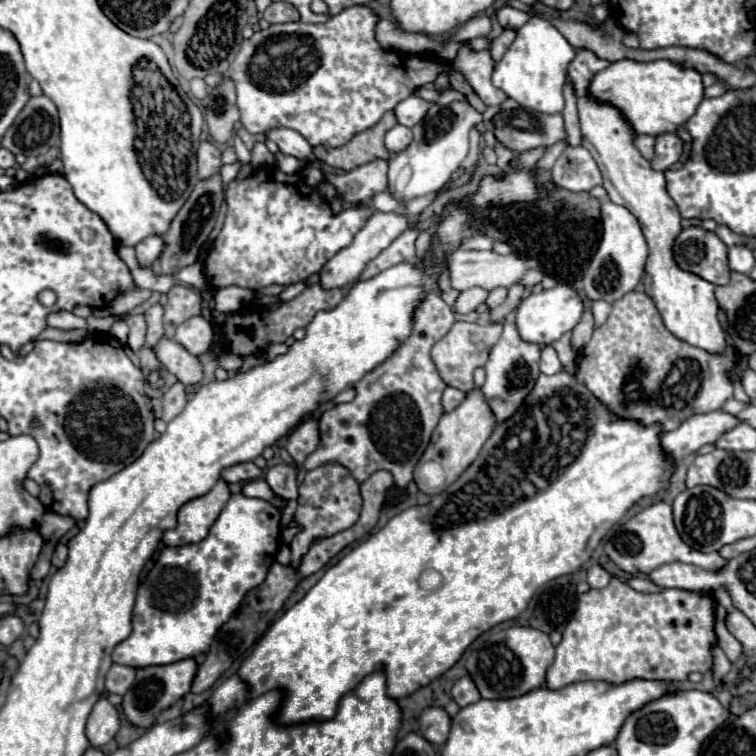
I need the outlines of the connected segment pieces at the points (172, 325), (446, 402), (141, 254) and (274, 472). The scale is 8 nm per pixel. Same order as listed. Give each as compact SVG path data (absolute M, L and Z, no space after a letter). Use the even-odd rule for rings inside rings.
M174 285L164 305L164 333L170 337L186 319L202 315L202 297L186 285Z
M446 387L444 395L442 395L442 405L446 411L452 411L456 409L456 405L460 405L460 401L464 401L464 393L458 391L458 389L452 389L452 387Z
M152 235L152 237L146 237L144 241L140 241L138 245L136 245L136 257L138 257L138 261L142 263L142 265L152 265L154 263L154 259L160 255L160 251L162 251L162 237L160 235Z
M274 465L266 473L266 481L272 487L272 491L286 501L298 499L298 483L296 483L298 467L292 465Z

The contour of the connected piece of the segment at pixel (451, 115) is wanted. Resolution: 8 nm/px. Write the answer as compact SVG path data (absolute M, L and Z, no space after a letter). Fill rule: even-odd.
M454 101L450 105L432 103L426 117L422 119L422 123L412 127L412 131L414 131L412 145L402 153L392 155L390 171L388 171L388 179L390 179L388 191L394 195L394 183L402 173L406 173L410 177L408 185L404 187L404 193L402 193L404 201L440 191L446 185L446 181L450 179L450 175L464 161L464 157L468 153L470 129L474 125L478 125L480 121L482 121L482 115L468 101Z

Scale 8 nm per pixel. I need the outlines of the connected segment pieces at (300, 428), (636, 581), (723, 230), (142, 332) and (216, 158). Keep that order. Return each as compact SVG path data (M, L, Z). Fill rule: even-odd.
M306 419L300 425L296 425L296 429L292 429L292 433L288 435L286 449L292 449L290 455L300 465L304 461L302 457L308 457L318 447L318 443L320 443L318 421L316 419ZM302 451L306 451L306 453L302 453Z
M632 577L630 581L628 581L628 585L632 587L632 589L636 589L636 591L660 591L662 587L656 587L654 583L650 583L648 579L640 579L640 577Z
M718 225L718 227L716 227L716 235L718 235L728 247L732 247L732 245L746 245L746 237L742 237L742 235L738 235L738 233L732 233L726 225Z
M134 315L128 319L130 323L130 349L138 351L146 345L146 323L142 315Z
M202 141L198 149L198 179L214 177L216 173L220 173L220 169L222 169L220 151L212 143Z

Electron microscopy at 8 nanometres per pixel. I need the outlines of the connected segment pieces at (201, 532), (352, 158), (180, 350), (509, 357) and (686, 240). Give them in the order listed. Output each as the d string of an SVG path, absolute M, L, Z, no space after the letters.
M218 479L218 483L206 495L196 497L180 507L178 525L174 529L164 531L162 541L170 547L202 541L228 499L230 499L228 483L224 479Z
M388 111L388 113L384 113L384 117L380 119L378 125L370 127L368 131L358 133L346 145L338 147L338 149L314 147L314 155L320 161L328 163L330 167L344 169L344 171L352 171L352 169L356 169L368 161L374 161L374 159L388 159L390 153L384 147L384 135L382 133L386 133L394 125L396 125L394 111Z
M162 337L156 347L152 347L156 359L184 385L194 385L202 379L202 367L198 357L190 355L184 347L174 343L172 339Z
M504 321L504 333L498 339L498 343L492 347L490 357L484 365L486 381L482 385L484 399L488 401L488 407L492 409L492 415L496 417L498 423L508 421L508 417L512 417L516 409L520 409L520 405L524 403L524 397L528 397L528 393L534 389L536 377L540 375L538 363L540 363L540 347L534 343L522 341L514 323Z
M702 227L682 229L672 253L680 269L696 273L712 285L728 285L728 247L714 233Z

